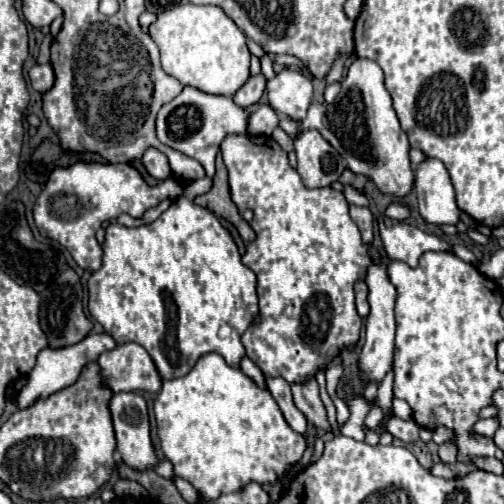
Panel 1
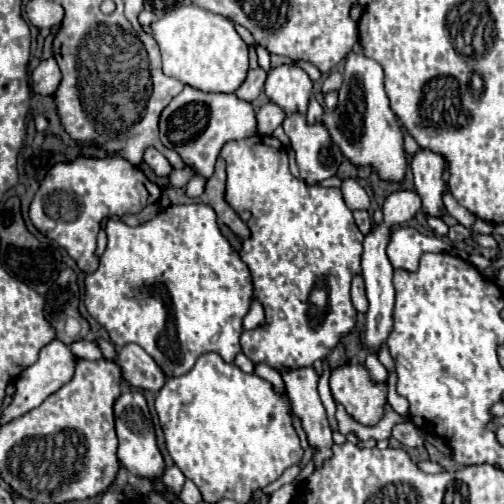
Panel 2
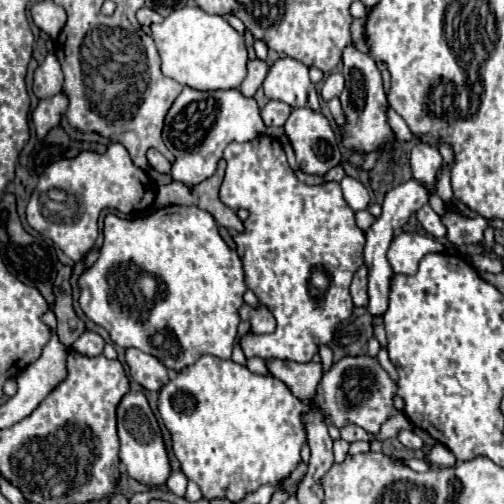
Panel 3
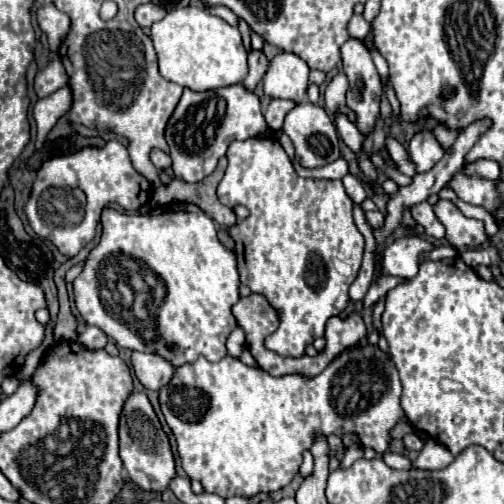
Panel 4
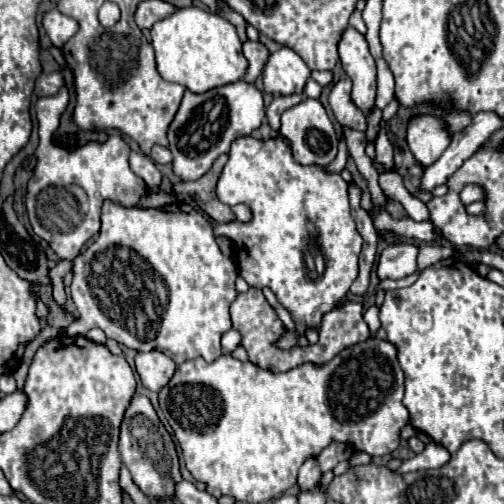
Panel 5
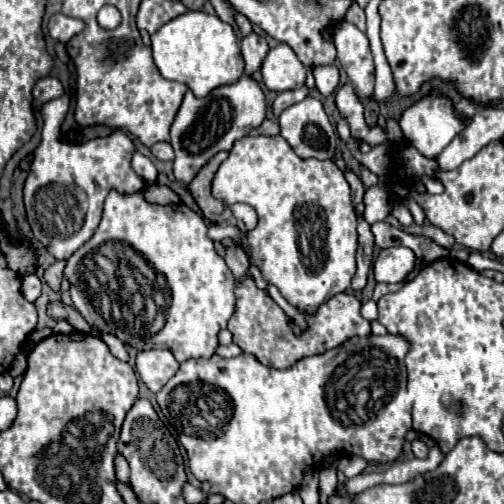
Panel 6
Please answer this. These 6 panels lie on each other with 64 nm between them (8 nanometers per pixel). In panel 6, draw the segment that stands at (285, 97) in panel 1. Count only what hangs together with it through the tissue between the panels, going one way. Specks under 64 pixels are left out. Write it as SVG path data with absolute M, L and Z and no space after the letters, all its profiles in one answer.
M278 44L262 62L262 78L266 88L274 92L300 88L306 80L306 66L298 60L292 48L288 48L288 44Z

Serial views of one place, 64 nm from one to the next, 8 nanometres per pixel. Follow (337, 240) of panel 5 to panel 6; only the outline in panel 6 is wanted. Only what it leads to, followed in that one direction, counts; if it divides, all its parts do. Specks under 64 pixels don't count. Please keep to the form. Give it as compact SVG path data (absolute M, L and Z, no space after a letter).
M244 136L236 140L230 156L220 164L212 182L212 196L224 204L250 204L258 214L258 226L244 232L236 225L212 224L208 228L208 237L213 241L236 238L249 261L260 270L262 278L268 284L274 284L294 308L312 316L326 300L350 288L352 276L356 274L354 256L358 250L356 214L350 198L350 186L332 160L302 160L294 156L294 150L282 136Z

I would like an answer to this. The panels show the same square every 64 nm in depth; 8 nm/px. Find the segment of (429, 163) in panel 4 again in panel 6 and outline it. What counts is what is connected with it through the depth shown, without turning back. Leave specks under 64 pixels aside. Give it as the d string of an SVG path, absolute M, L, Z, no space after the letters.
M428 96L420 100L418 104L410 106L400 118L400 128L404 132L404 138L426 158L436 158L452 142L452 138L464 130L464 126L466 124L456 118L452 102L438 96Z

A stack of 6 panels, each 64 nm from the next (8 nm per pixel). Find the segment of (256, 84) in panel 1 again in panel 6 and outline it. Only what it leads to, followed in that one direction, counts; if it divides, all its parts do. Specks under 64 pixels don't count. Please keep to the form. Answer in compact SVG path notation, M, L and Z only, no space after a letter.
M250 34L242 38L242 56L246 60L246 76L252 76L256 70L260 70L262 60L268 54L268 42L266 38L260 38L258 34Z

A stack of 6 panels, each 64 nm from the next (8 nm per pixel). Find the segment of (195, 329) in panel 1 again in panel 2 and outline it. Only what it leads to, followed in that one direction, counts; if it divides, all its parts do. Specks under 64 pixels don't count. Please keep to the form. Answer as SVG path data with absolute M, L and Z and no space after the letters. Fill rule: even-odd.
M206 204L168 206L154 220L136 228L112 218L106 224L106 234L108 246L100 258L100 266L96 272L86 276L84 304L88 314L108 330L110 340L118 348L130 342L142 346L168 378L188 372L196 364L198 356L206 352L216 352L226 362L234 362L236 354L242 350L242 318L248 314L254 300L252 274L220 232L214 210ZM144 284L160 284L164 296L144 292Z

